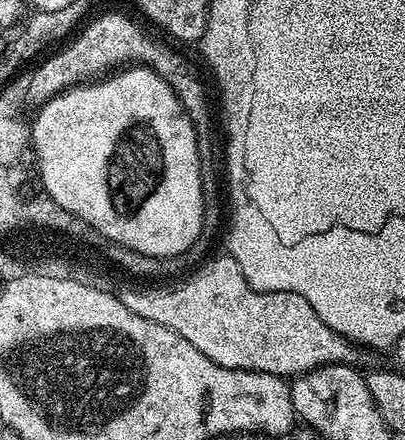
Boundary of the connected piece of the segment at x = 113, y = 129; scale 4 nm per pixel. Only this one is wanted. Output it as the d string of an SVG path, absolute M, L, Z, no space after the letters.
M129 65L116 73L106 74L96 81L70 87L68 91L59 93L53 99L44 100L37 111L37 119L32 120L31 147L37 150L37 167L41 170L40 186L49 198L54 199L67 213L81 220L86 228L98 231L102 240L118 243L135 253L143 253L147 257L155 257L162 261L173 259L184 251L189 251L197 243L201 230L205 227L205 183L201 180L203 160L201 150L197 144L197 134L193 128L191 117L183 109L179 97L171 89L171 85L159 77L147 65Z

